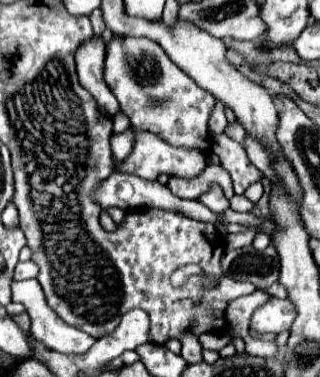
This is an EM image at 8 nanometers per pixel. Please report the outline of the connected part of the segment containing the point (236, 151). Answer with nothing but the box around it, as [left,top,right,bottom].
[213,134,261,194]

